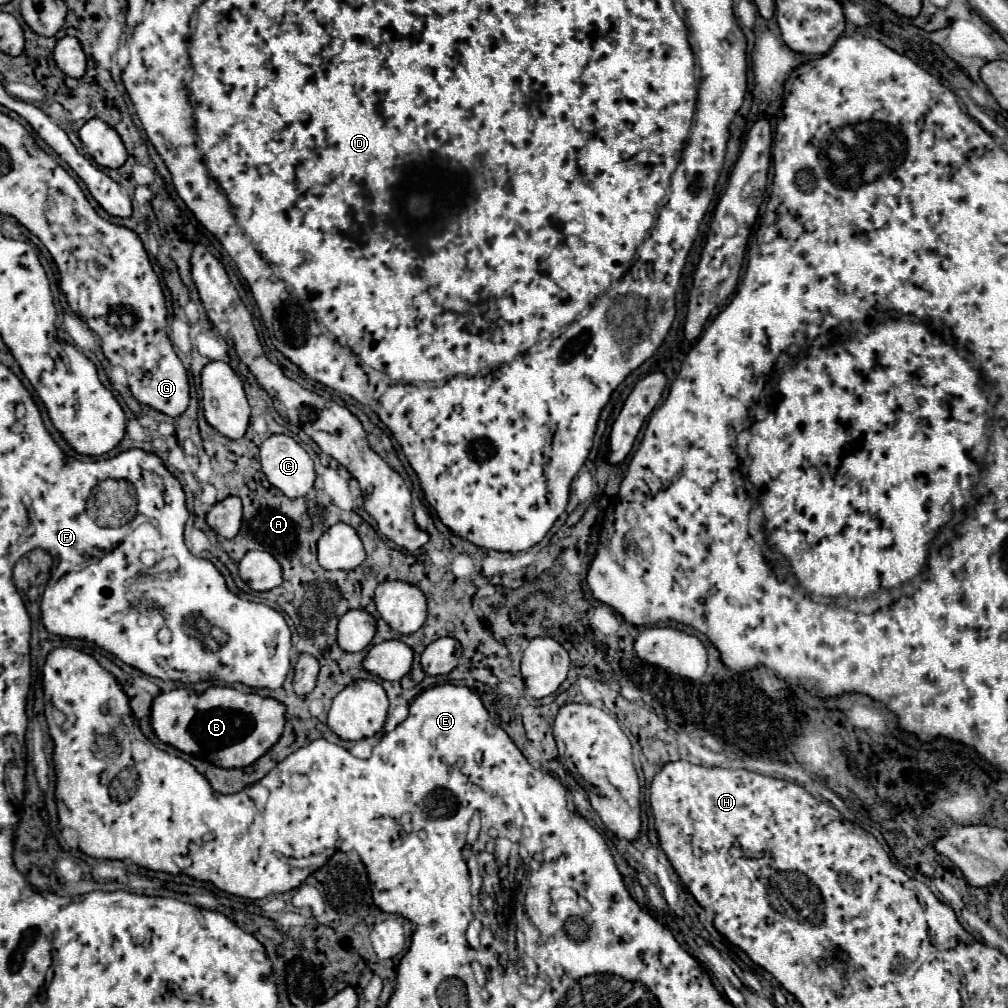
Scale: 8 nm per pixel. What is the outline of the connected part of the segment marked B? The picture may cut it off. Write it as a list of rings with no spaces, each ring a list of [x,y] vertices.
[[[212,686],[200,696],[192,690],[176,688],[172,692],[162,692],[152,704],[152,728],[162,742],[222,768],[254,764],[278,742],[284,722],[286,706],[282,702],[226,686]]]

